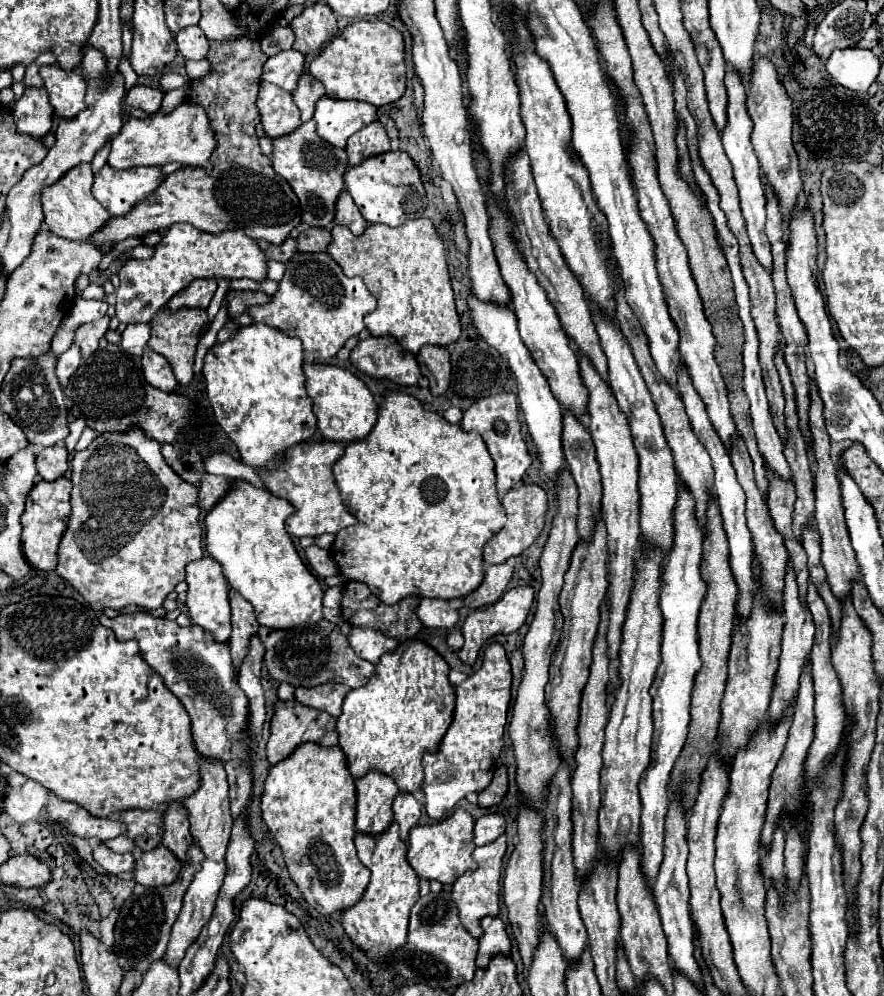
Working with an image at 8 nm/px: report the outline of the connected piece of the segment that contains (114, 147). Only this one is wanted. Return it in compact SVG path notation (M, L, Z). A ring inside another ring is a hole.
M185 100L169 114L155 112L151 114L151 118L131 118L129 122L125 122L121 132L111 140L111 154L107 164L117 170L135 166L165 166L169 162L207 168L211 164L209 158L215 148L217 140L205 108Z

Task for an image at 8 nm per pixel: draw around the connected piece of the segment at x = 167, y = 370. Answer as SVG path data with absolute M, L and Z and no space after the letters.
M147 348L145 354L143 354L143 358L141 358L141 364L143 364L143 376L155 388L159 388L163 392L173 392L175 390L177 380L173 376L173 370L171 370L169 362L161 354L157 354L157 352L153 352L153 350Z

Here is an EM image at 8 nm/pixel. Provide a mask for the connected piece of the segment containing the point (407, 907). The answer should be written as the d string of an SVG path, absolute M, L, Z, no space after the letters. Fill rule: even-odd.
M395 822L381 836L357 834L355 846L359 860L371 870L371 882L363 898L341 914L341 924L351 942L361 948L371 962L385 966L387 954L407 942L409 912L419 898L419 876L407 862L407 846L401 842Z

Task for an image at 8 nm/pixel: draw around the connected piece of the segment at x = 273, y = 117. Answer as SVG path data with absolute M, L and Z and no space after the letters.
M263 82L257 96L257 108L261 114L263 130L269 138L287 136L301 126L299 110L291 92L285 92L279 86Z

